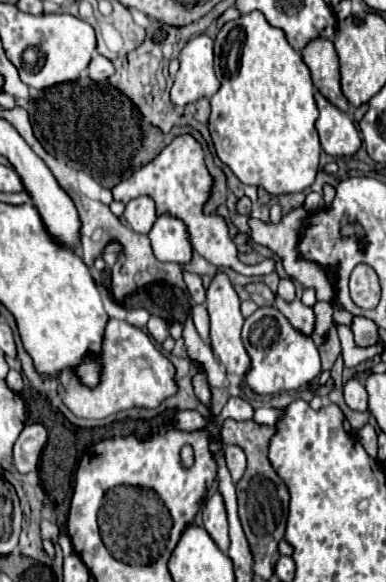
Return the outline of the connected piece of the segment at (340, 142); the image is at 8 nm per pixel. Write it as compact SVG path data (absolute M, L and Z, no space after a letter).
M315 91L315 101L319 107L317 131L325 153L329 153L331 157L353 155L359 149L361 139L349 115L329 103L319 91Z

